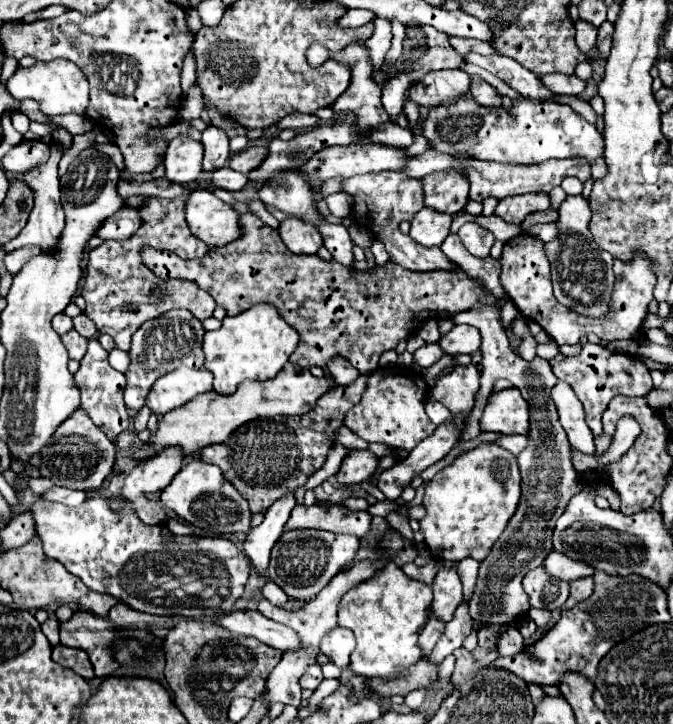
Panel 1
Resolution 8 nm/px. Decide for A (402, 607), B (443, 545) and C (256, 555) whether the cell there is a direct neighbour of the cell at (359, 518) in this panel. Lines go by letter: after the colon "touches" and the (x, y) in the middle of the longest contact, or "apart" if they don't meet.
A: apart
B: apart
C: touches (289, 516)

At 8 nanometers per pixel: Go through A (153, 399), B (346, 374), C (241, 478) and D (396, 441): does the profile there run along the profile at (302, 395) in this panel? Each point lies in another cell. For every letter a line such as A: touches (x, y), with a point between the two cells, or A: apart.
A: touches (186, 403)
B: touches (334, 379)
C: touches (265, 419)
D: apart

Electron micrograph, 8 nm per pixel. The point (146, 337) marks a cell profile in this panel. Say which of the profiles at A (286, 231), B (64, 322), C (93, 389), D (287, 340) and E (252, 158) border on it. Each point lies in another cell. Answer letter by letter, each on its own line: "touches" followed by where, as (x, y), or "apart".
A: apart
B: apart
C: touches (123, 396)
D: touches (202, 349)
E: apart

